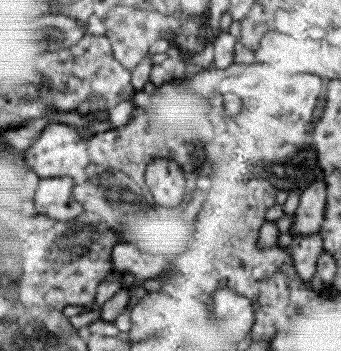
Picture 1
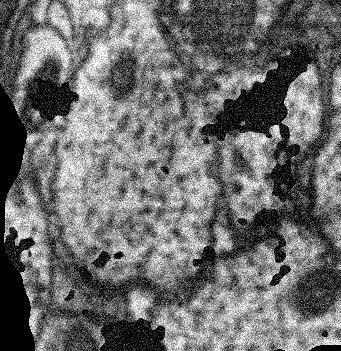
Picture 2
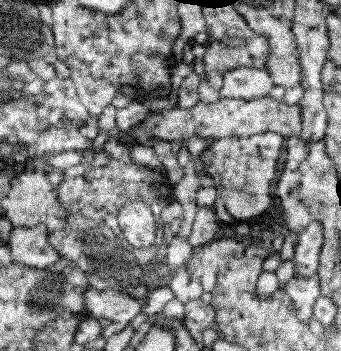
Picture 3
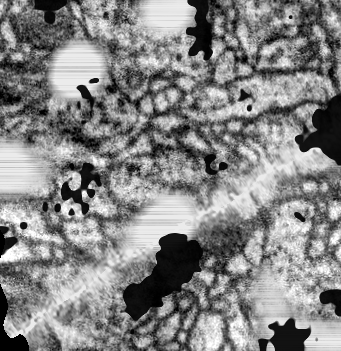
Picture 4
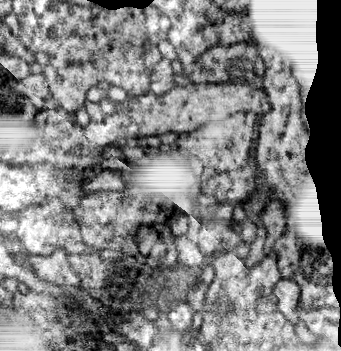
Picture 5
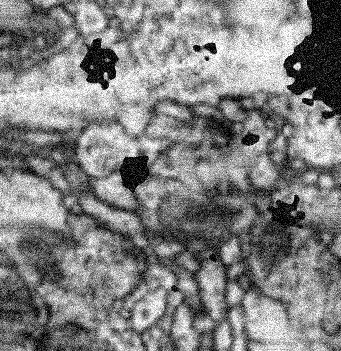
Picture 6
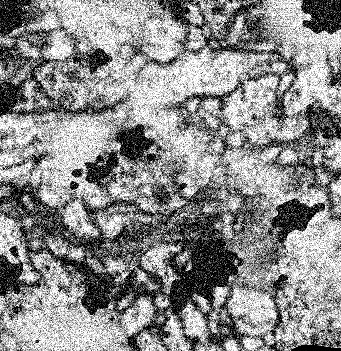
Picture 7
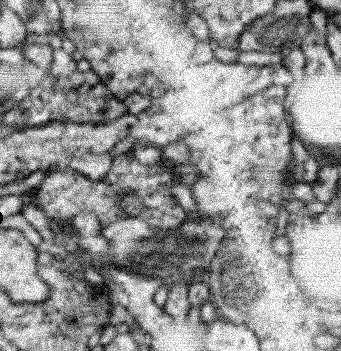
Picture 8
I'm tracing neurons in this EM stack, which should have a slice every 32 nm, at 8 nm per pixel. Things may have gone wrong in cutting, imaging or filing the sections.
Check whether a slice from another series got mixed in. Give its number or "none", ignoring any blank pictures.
2

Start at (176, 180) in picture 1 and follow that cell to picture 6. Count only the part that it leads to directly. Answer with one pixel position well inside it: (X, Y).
(206, 173)

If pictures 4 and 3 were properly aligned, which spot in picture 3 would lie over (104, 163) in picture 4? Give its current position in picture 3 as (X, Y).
(60, 174)

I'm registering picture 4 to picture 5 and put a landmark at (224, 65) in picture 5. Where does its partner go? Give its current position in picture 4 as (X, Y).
(289, 54)

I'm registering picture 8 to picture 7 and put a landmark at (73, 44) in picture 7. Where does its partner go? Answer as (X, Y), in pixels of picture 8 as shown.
(74, 60)

